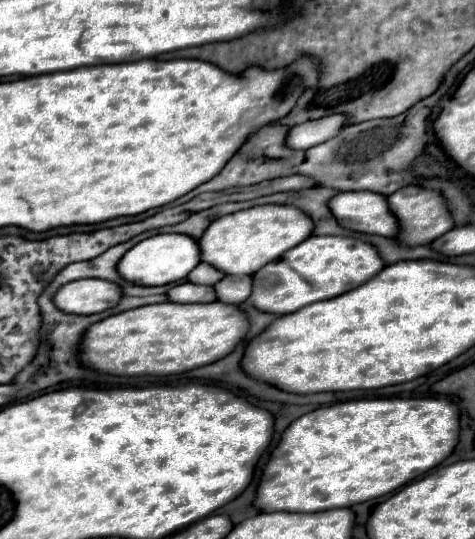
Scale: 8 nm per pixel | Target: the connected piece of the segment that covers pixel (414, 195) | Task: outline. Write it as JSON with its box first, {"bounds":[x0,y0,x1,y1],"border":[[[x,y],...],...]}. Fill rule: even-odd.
{"bounds":[386,185,454,247],"border":[[[408,185],[408,187],[402,187],[400,191],[388,195],[386,201],[400,225],[400,233],[394,237],[398,245],[404,245],[404,247],[430,245],[434,239],[438,239],[440,235],[444,235],[446,231],[450,231],[454,227],[454,221],[444,205],[444,199],[436,191]]]}

